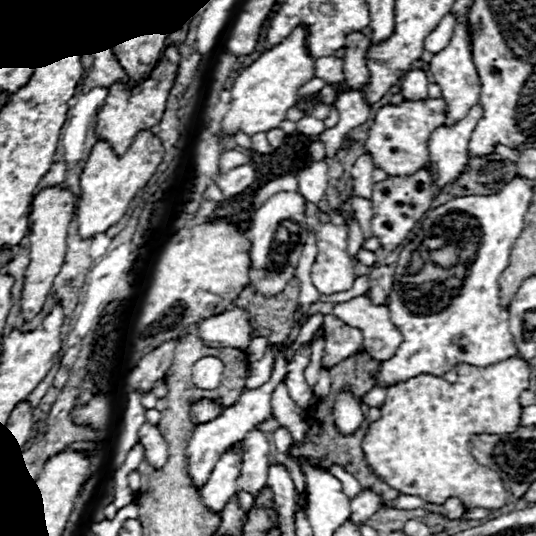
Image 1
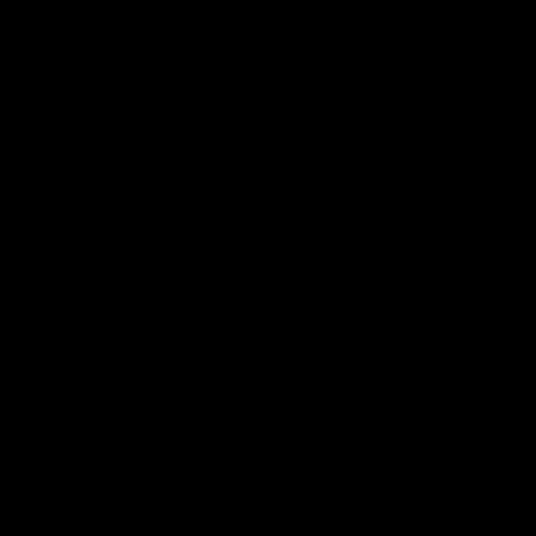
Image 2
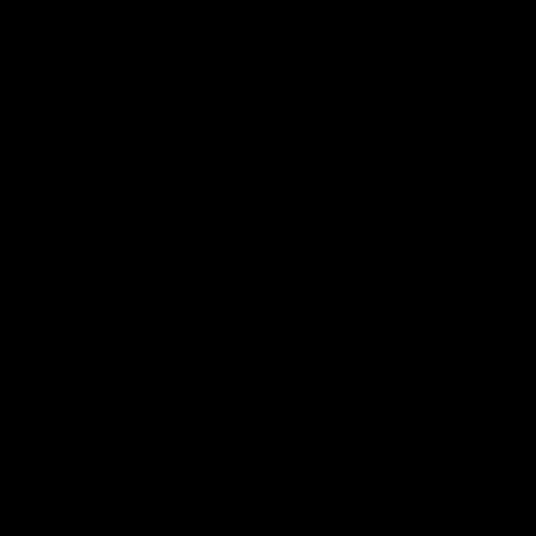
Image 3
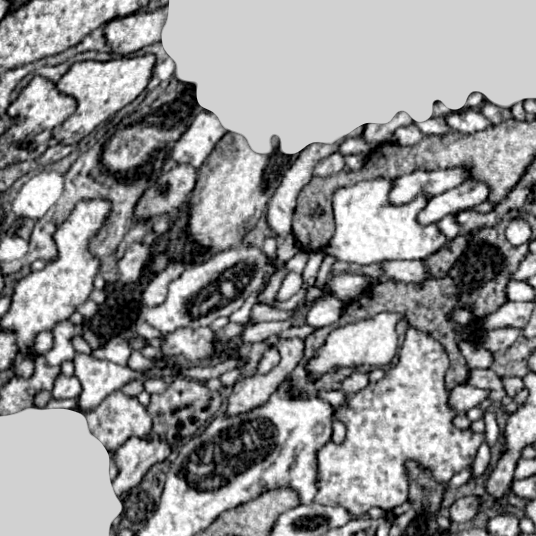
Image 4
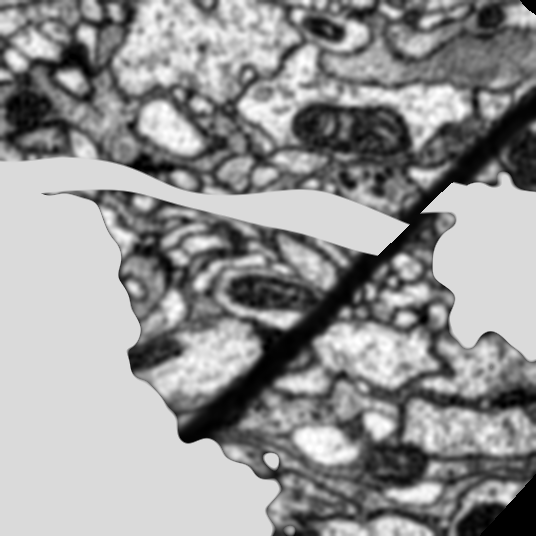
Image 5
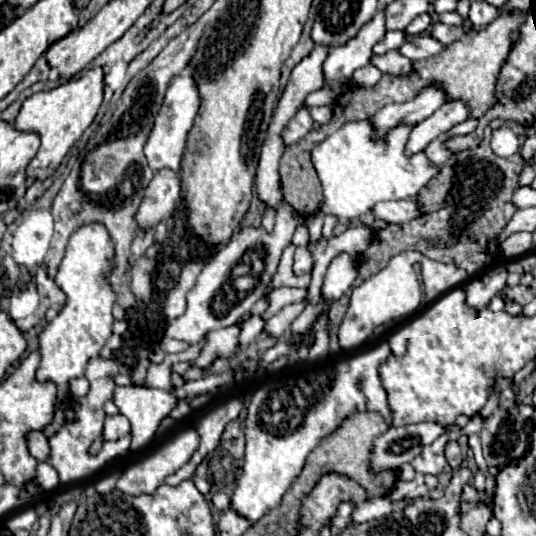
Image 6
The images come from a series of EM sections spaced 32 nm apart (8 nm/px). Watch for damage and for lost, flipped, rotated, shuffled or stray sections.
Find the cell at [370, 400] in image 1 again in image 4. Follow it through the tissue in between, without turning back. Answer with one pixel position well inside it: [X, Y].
[357, 381]

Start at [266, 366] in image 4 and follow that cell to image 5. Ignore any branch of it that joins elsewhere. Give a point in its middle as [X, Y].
[263, 175]

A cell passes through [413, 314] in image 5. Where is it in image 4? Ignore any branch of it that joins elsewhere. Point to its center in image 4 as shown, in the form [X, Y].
[42, 341]

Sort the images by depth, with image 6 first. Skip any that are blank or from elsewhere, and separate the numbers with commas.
6, 4, 5, 1

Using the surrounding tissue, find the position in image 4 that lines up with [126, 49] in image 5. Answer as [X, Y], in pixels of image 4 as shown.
[439, 372]

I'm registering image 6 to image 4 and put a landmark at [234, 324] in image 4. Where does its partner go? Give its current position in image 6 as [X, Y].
[259, 315]

